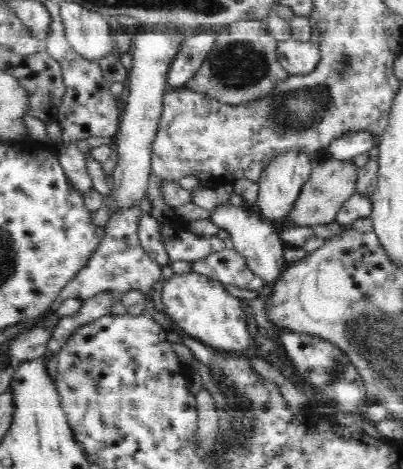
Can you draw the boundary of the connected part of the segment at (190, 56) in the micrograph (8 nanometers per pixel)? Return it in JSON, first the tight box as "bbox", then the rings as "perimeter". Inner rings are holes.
{"bbox":[166,29,216,89],"perimeter":[[[216,29],[197,30],[182,40],[180,52],[174,56],[172,66],[166,74],[168,89],[185,88],[183,85],[194,78],[194,74],[200,70],[204,60],[214,48],[215,32]]]}

